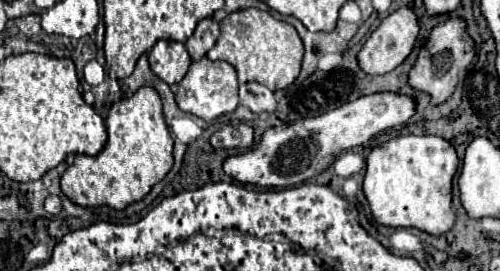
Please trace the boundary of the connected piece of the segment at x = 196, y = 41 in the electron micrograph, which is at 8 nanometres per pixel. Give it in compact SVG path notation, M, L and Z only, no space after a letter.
M208 17L208 19L202 19L198 25L196 25L196 31L194 35L186 41L186 49L192 57L192 61L200 61L216 43L220 35L220 25Z

